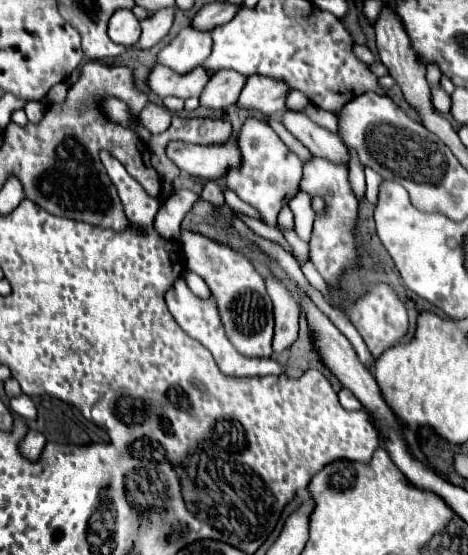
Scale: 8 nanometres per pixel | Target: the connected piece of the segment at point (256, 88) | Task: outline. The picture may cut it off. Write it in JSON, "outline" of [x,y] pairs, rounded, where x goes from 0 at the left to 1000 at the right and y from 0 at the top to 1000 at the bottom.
{"outline":[[[536,135],[511,171],[511,189],[524,196],[545,196],[566,207],[588,207],[609,196],[609,175],[622,164],[600,142],[571,142],[558,135]]]}

